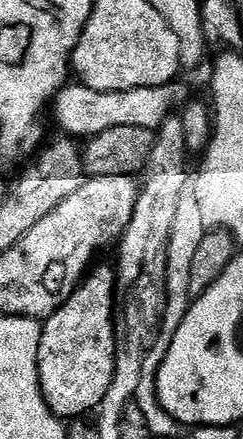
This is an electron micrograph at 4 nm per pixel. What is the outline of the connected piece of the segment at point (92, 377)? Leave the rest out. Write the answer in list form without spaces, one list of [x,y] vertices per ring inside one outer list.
[[[100,264],[86,275],[71,298],[67,298],[67,302],[50,314],[39,328],[35,364],[37,380],[41,383],[40,399],[57,418],[85,418],[89,411],[90,415],[100,408],[115,374],[117,278],[110,265],[108,268]]]

